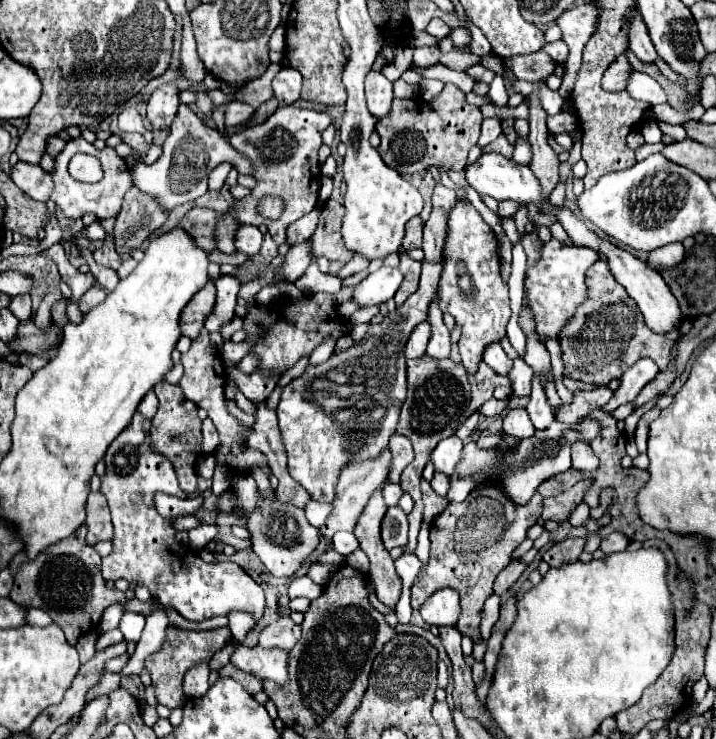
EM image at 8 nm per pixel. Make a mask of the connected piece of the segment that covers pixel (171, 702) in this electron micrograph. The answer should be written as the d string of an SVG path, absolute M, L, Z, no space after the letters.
M168 627L162 649L152 653L146 659L146 669L152 675L152 683L156 687L156 697L160 701L160 705L166 705L170 709L183 706L185 702L183 679L186 671L192 669L194 665L210 661L212 655L216 651L220 651L222 647L226 647L230 641L232 641L232 633L230 633L228 627L220 627L220 629L214 629L214 631L184 631L184 629Z

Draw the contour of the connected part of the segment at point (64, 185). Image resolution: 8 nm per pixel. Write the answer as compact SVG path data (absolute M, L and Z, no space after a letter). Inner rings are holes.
M78 137L78 139L70 139L66 143L66 149L56 157L56 171L52 173L52 179L54 179L54 193L52 193L52 199L58 203L58 207L72 219L78 219L82 217L84 213L94 213L98 215L98 219L108 219L108 217L116 217L120 213L120 205L122 205L122 197L124 193L132 187L132 179L130 179L130 171L128 171L128 165L124 163L122 157L116 155L116 151L112 147L106 147L102 151L94 149L92 143L88 143L84 137ZM76 153L90 153L94 157L100 159L102 163L102 169L104 169L104 179L98 181L96 185L90 185L90 183L80 183L76 181L70 173L68 173L68 159L72 159Z

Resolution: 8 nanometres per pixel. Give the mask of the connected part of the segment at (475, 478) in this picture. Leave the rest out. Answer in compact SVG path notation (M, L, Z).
M580 419L574 425L554 421L546 431L536 431L528 439L520 439L514 449L480 449L474 441L464 445L462 459L450 475L450 501L464 501L478 485L498 485L504 495L514 503L522 505L532 499L536 489L554 475L560 475L571 468L570 443L594 439L598 435L598 423L592 419Z

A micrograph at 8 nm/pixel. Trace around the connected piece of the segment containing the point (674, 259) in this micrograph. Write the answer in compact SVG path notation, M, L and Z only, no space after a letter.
M682 243L666 245L666 247L660 247L660 249L656 249L648 255L648 267L652 267L652 269L656 269L656 267L672 269L684 259L684 255L686 255L686 249L682 247Z

